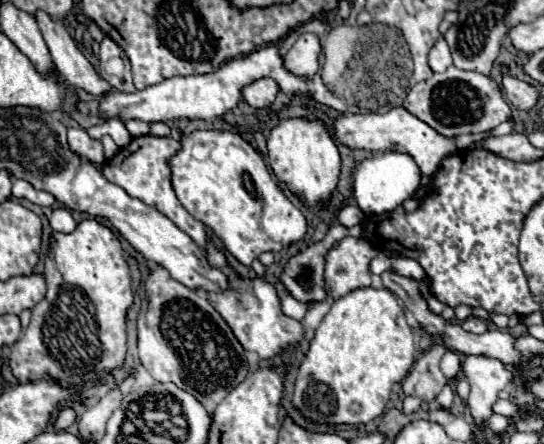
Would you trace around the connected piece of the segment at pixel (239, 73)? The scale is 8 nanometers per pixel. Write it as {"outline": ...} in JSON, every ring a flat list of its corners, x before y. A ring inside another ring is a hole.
{"outline":[[312,21,306,23,302,27,298,27,296,31,292,31,286,39,282,39,282,43,274,43,268,45,264,49,256,49,246,57,236,57,228,63,224,63,216,73,208,73,208,75,196,75,196,77,172,77,166,79,154,87,146,87,144,91,136,91,136,93,112,93,102,97,100,101,100,119,102,121,110,121,110,119,122,119,122,121,130,121,130,119,140,119,144,123,168,123,174,119,214,119,214,117,222,117,226,111,232,111,234,107,238,107,240,101,244,101,244,87,248,83,254,83,256,79,264,79,264,77,272,77,274,81,278,81,278,85,282,87,284,93,288,95,302,95,308,99,314,99,316,103,322,105,334,105,334,97,332,93,324,87,320,75,316,75,310,83,304,79,298,79,294,75,290,75,284,67,282,67,282,59,288,53,288,49,296,43,296,39,306,33,312,31,316,35,326,35,326,25,320,21]]}

